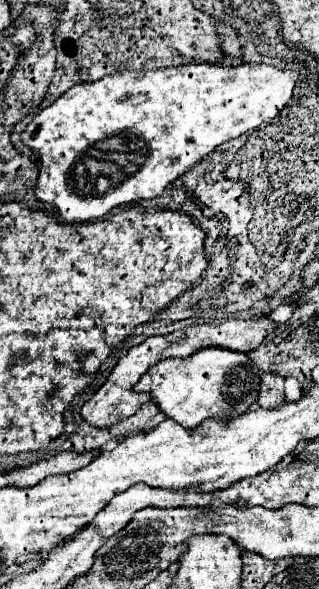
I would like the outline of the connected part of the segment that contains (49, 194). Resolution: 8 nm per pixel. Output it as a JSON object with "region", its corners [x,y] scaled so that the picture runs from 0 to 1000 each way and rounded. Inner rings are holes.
{"region":[[[602,104],[564,114],[382,121],[295,141],[245,141],[157,182],[113,192],[63,229],[69,239],[119,260],[132,280],[107,328],[125,341],[169,348],[207,379],[320,372],[364,348],[495,334],[533,307],[583,294],[639,263],[671,256],[671,250],[871,199],[915,165],[928,134],[934,121],[828,107],[702,114]]]}

